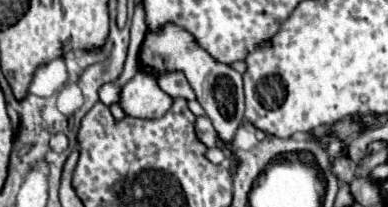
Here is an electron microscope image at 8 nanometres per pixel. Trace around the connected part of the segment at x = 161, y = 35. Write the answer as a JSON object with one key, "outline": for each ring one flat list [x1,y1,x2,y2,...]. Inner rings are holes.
{"outline":[[167,22,161,30,147,28,139,52,139,64,141,70,153,74,155,78,167,72,183,72,195,90,199,104,205,108,215,130,219,132,219,138,227,144,227,148,231,148,231,140,243,122,245,112,243,79,237,70,223,62,217,62,207,50,201,50,201,46,197,46,197,40,187,30,181,30,181,26,173,22]]}

